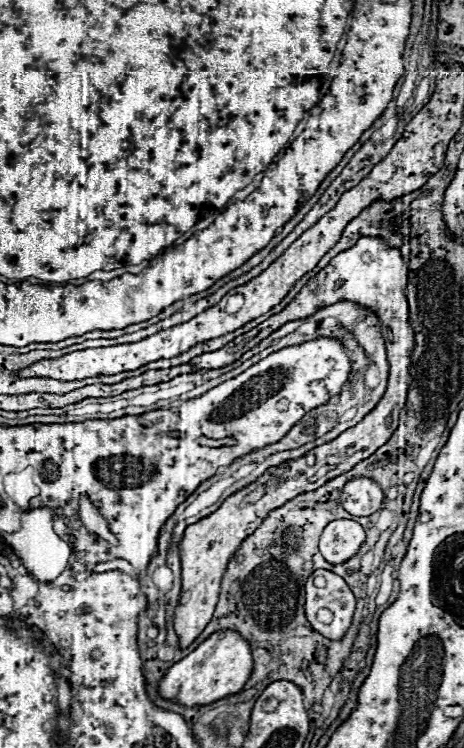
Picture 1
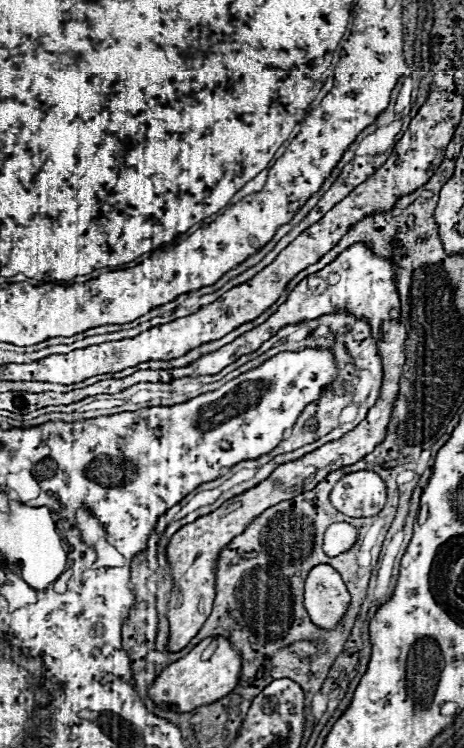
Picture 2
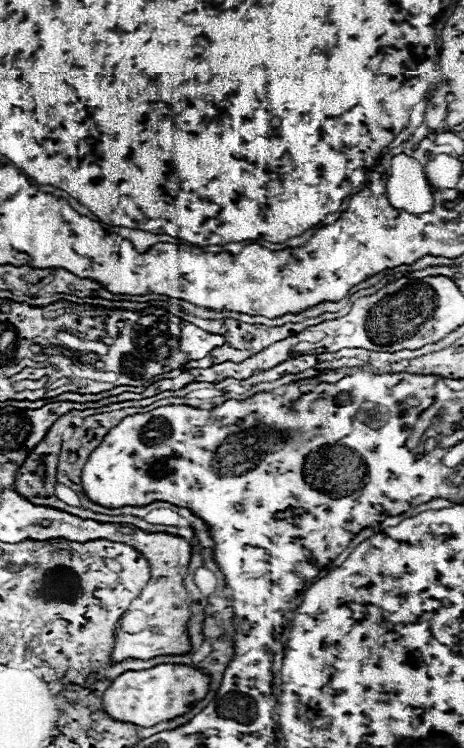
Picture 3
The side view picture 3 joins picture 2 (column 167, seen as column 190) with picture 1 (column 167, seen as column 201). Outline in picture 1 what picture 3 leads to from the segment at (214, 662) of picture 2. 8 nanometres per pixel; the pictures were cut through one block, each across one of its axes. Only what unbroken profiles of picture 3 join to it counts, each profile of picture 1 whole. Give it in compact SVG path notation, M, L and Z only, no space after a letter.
M218 630L204 640L194 652L168 668L158 684L158 694L164 700L174 700L188 708L204 706L226 696L238 694L252 672L252 652L248 642L234 630Z

